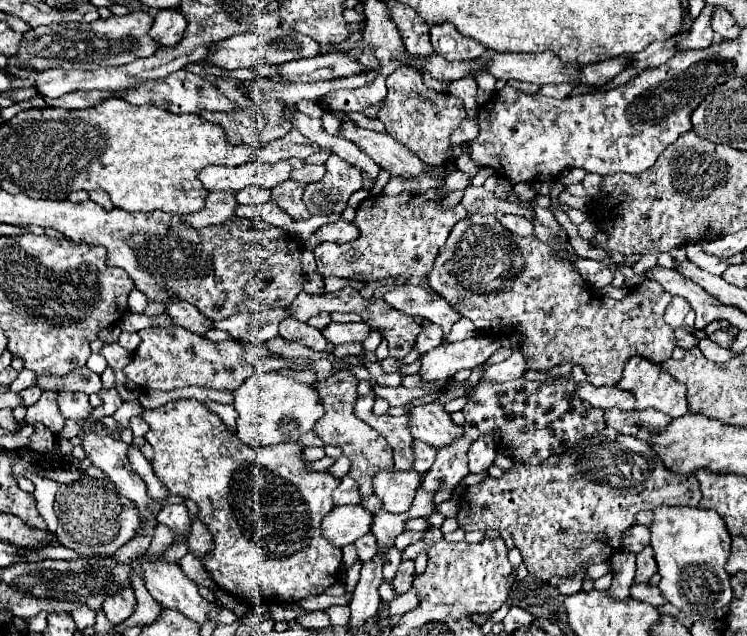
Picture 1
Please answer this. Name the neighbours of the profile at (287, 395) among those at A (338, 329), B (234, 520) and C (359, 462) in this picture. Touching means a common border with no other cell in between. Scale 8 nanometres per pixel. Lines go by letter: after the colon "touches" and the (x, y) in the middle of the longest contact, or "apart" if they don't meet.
A: apart
B: touches (262, 445)
C: touches (322, 404)

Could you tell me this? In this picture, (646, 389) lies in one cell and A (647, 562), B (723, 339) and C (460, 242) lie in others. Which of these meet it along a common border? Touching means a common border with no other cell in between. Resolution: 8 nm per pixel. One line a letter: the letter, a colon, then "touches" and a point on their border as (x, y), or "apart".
A: apart
B: apart
C: touches (631, 357)

